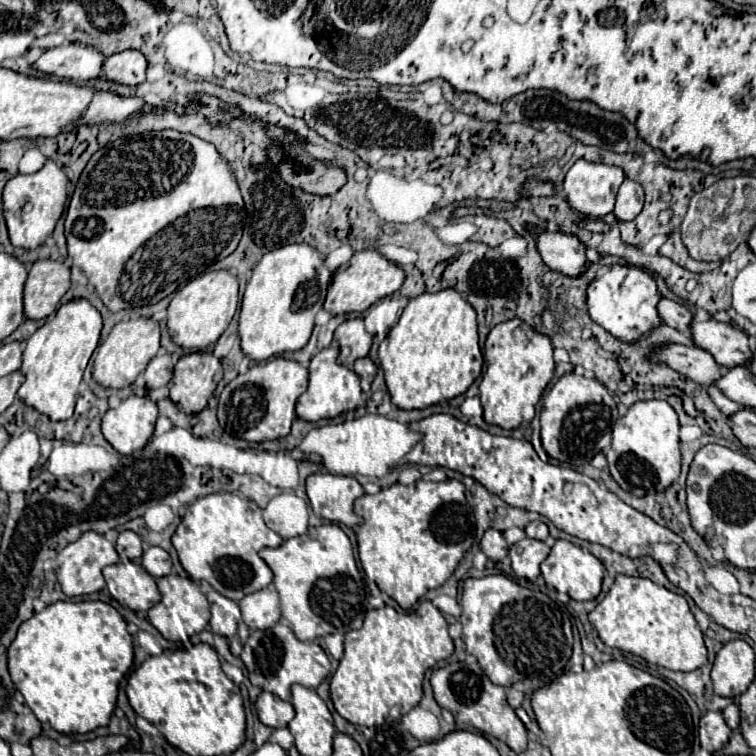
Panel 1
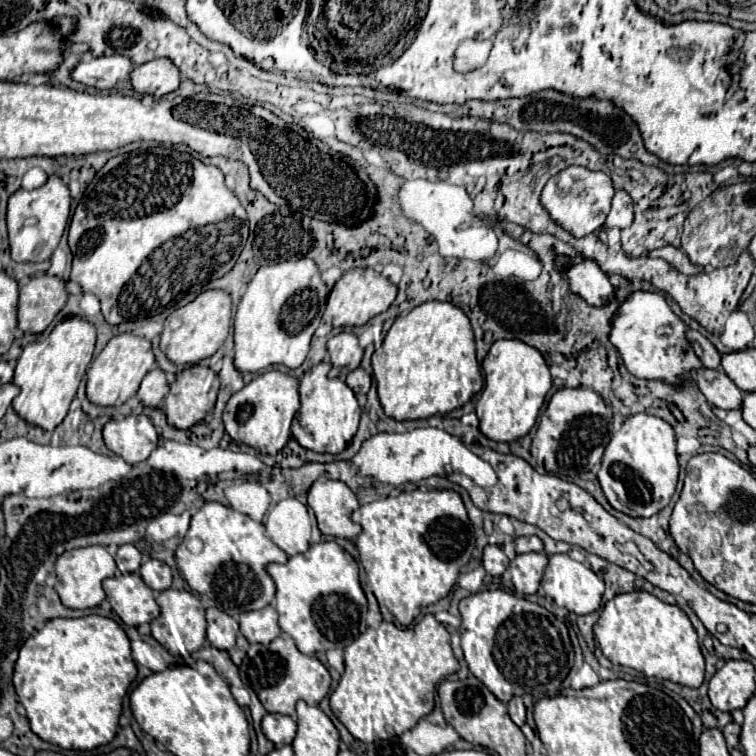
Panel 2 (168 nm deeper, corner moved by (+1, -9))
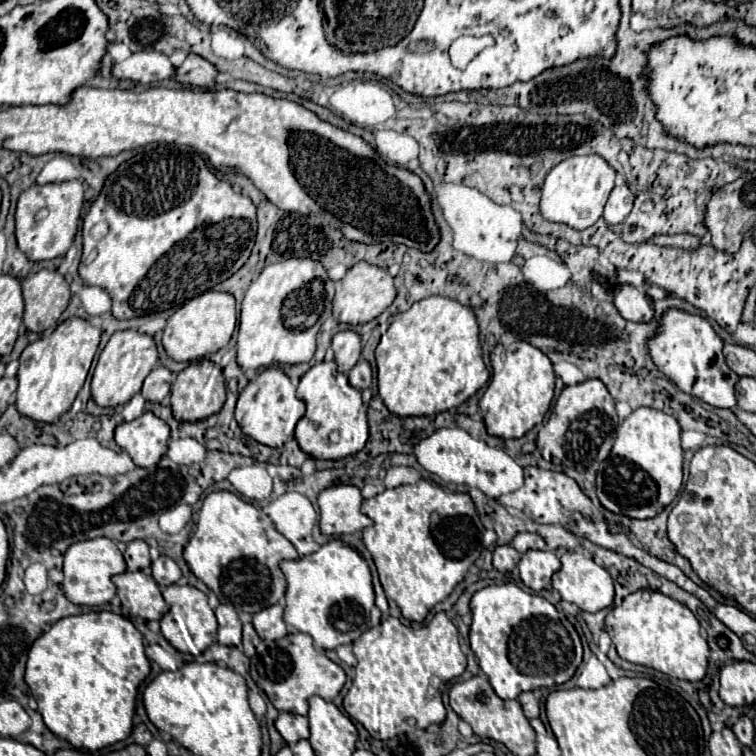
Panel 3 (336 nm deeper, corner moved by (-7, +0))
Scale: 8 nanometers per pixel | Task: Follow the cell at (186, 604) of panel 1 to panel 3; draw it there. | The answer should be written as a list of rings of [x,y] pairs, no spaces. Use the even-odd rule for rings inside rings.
[[[192,585],[162,587],[162,595],[170,605],[170,611],[160,619],[162,635],[170,641],[172,647],[176,647],[182,653],[200,655],[202,651],[206,651],[206,647],[210,647],[216,641],[216,631],[218,631],[218,621],[208,605],[208,597]]]

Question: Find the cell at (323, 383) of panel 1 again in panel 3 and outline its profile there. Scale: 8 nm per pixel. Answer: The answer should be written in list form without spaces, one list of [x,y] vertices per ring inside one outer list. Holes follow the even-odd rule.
[[[322,361],[310,367],[300,379],[298,395],[306,401],[306,415],[296,425],[296,441],[302,451],[312,455],[314,459],[342,459],[346,455],[358,453],[364,447],[368,439],[368,406],[363,403],[362,393],[348,383],[348,377],[336,371],[336,361]]]

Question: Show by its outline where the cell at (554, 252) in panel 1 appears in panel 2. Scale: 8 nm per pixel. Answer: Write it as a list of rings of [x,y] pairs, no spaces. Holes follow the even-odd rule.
[[[584,260],[580,264],[574,264],[566,272],[570,280],[572,292],[582,296],[590,306],[604,306],[610,304],[614,298],[614,286],[608,280],[608,274],[604,274],[596,262]]]

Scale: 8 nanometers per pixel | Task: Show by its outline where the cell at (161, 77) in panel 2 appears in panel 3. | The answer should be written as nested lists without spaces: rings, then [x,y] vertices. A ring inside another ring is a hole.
[[[190,53],[184,59],[184,63],[176,67],[176,75],[174,75],[174,79],[182,85],[192,85],[202,89],[212,89],[214,77],[216,77],[214,65],[194,53]]]

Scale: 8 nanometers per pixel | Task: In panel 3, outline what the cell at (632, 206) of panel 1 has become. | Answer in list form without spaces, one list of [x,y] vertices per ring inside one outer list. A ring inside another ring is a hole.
[[[616,185],[612,189],[612,193],[610,193],[610,199],[608,199],[606,207],[604,207],[602,217],[604,217],[604,221],[608,225],[622,223],[628,217],[628,213],[632,211],[632,207],[634,207],[634,195],[628,189],[628,185]]]

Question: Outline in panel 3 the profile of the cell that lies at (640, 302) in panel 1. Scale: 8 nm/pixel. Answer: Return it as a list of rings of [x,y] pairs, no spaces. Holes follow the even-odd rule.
[[[670,307],[654,335],[648,339],[648,355],[660,373],[670,377],[684,393],[700,397],[714,407],[736,407],[734,383],[738,375],[724,363],[722,339],[716,335],[706,317]]]

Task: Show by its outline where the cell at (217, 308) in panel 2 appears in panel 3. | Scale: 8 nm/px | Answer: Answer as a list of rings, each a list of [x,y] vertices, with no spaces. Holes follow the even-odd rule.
[[[206,291],[182,305],[164,329],[162,345],[174,361],[196,361],[228,345],[236,329],[236,299],[224,291]]]

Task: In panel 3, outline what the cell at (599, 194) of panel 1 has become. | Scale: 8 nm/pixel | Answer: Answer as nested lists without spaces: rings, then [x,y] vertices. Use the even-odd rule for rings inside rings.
[[[600,155],[564,159],[548,173],[542,185],[540,211],[548,221],[558,221],[572,229],[592,227],[602,217],[608,195],[614,189],[614,181],[616,171],[604,159],[600,159]]]

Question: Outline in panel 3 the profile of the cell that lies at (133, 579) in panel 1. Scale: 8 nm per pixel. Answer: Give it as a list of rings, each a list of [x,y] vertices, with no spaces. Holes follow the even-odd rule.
[[[126,571],[112,577],[116,585],[117,596],[122,607],[136,617],[146,621],[162,619],[168,611],[168,603],[164,601],[156,581],[146,571]]]

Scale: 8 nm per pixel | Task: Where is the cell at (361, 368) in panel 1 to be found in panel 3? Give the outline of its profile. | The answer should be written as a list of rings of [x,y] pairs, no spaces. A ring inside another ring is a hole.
[[[360,359],[352,367],[352,371],[348,373],[348,381],[350,381],[352,387],[356,387],[360,391],[366,389],[366,387],[370,387],[370,383],[372,383],[372,367],[370,367],[370,363],[366,359]]]

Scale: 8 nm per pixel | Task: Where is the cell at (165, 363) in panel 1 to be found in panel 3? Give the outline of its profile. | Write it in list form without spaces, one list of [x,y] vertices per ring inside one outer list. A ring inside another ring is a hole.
[[[156,367],[144,381],[144,387],[142,387],[142,395],[146,401],[152,401],[152,403],[162,403],[164,397],[170,393],[170,387],[172,387],[172,373],[166,369],[166,367]]]

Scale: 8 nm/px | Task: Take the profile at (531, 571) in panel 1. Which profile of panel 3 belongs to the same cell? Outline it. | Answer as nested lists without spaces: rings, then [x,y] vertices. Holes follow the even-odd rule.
[[[530,549],[522,555],[518,569],[526,587],[530,587],[532,591],[542,591],[544,587],[548,587],[552,573],[560,569],[560,561],[552,551]]]

